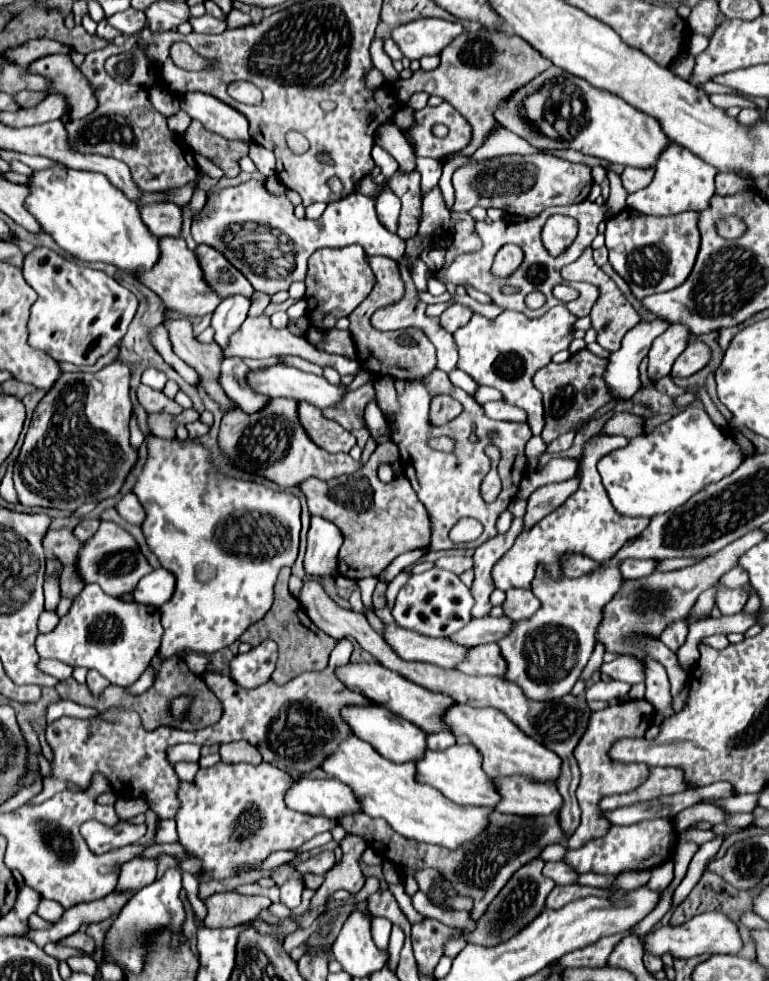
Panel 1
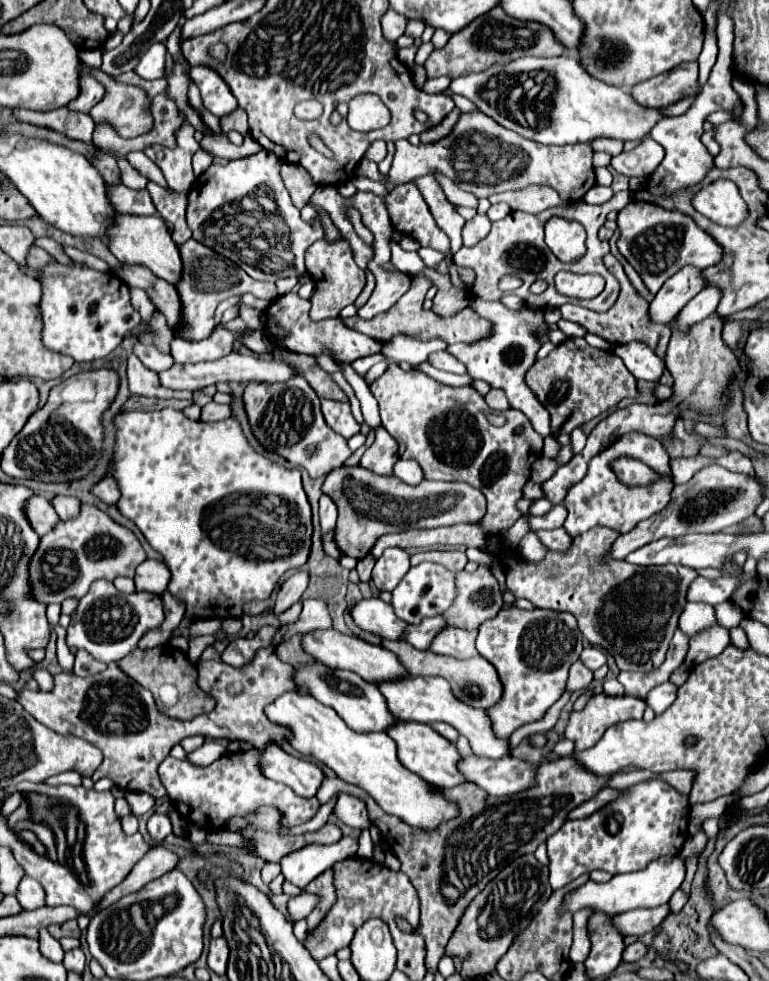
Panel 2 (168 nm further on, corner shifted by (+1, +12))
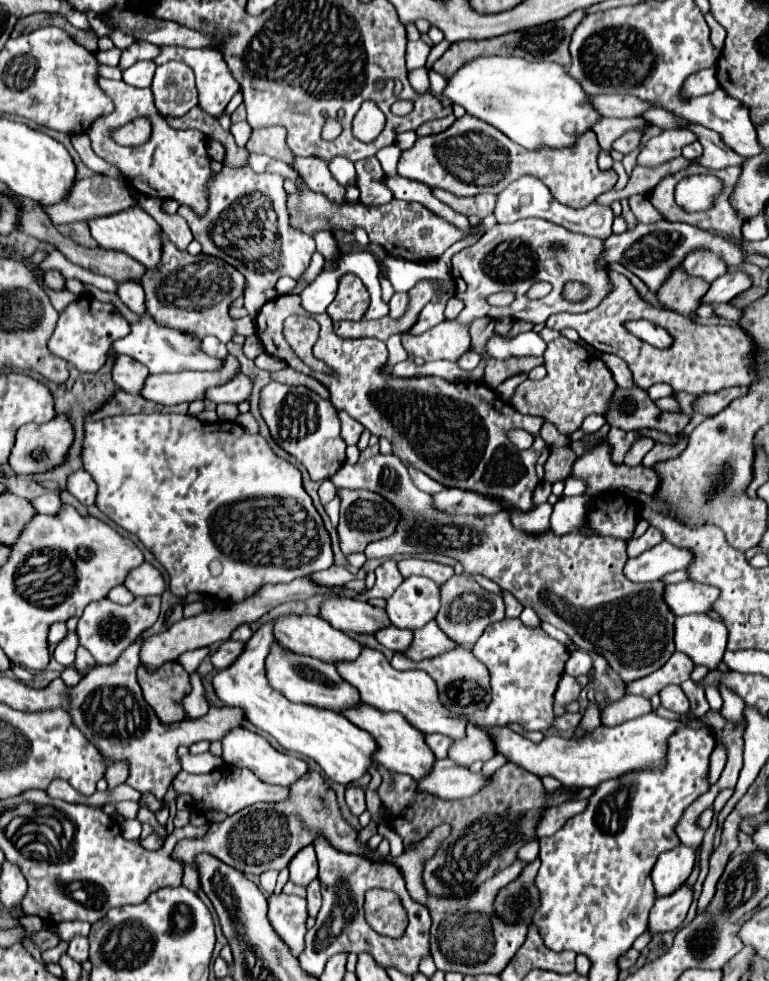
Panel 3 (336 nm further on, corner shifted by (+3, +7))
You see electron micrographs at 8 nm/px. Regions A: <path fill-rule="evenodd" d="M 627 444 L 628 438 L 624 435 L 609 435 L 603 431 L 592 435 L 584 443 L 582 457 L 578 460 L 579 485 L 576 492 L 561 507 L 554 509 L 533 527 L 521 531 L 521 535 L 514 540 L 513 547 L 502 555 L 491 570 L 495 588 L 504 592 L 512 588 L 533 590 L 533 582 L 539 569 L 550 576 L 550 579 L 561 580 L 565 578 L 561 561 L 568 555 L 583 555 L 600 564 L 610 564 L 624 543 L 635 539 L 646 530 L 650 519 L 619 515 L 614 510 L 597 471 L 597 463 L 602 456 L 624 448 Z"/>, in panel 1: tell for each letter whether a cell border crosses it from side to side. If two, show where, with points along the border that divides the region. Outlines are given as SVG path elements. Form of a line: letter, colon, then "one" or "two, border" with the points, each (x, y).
A: one

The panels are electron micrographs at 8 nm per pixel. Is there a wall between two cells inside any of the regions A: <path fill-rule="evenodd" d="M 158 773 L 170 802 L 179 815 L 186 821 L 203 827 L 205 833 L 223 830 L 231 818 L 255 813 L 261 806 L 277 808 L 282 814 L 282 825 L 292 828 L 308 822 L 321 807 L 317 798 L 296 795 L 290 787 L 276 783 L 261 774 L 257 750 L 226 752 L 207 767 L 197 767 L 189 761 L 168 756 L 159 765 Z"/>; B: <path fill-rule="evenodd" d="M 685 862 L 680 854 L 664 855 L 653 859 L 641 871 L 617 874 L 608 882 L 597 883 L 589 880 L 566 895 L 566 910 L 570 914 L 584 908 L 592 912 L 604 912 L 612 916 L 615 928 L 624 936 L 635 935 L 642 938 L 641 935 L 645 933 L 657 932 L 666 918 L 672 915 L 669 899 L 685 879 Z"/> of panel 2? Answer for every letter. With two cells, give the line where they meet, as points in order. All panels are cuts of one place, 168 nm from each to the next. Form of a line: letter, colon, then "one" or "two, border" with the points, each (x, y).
A: one
B: two, border (668, 902), (650, 908), (632, 908), (612, 916)

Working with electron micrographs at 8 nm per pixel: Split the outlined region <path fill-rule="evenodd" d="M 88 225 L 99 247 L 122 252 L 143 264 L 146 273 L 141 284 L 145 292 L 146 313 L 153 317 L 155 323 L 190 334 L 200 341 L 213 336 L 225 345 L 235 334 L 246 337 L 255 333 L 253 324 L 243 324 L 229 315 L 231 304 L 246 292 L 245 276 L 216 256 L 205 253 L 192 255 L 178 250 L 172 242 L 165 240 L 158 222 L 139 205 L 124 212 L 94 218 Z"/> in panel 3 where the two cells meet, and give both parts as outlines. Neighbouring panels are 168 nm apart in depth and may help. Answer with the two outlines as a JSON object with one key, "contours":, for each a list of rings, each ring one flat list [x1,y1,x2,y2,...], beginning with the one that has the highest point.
{"contours":[[[139,205,128,208,124,212,94,218,89,220,88,225,94,240,104,250,115,250,127,254,130,258,134,258,137,262,143,264,145,269,150,269,150,271,155,271,159,267,165,237,162,235,158,222,155,222,155,219,151,218,147,212,144,212]],[[165,240,159,267,155,271,146,269,141,284,145,292,146,313,160,326,190,334,200,341,213,336,225,345,235,334,246,337,255,333,253,324,243,324,229,315,231,304,246,292,245,276,216,256,192,255]]]}

